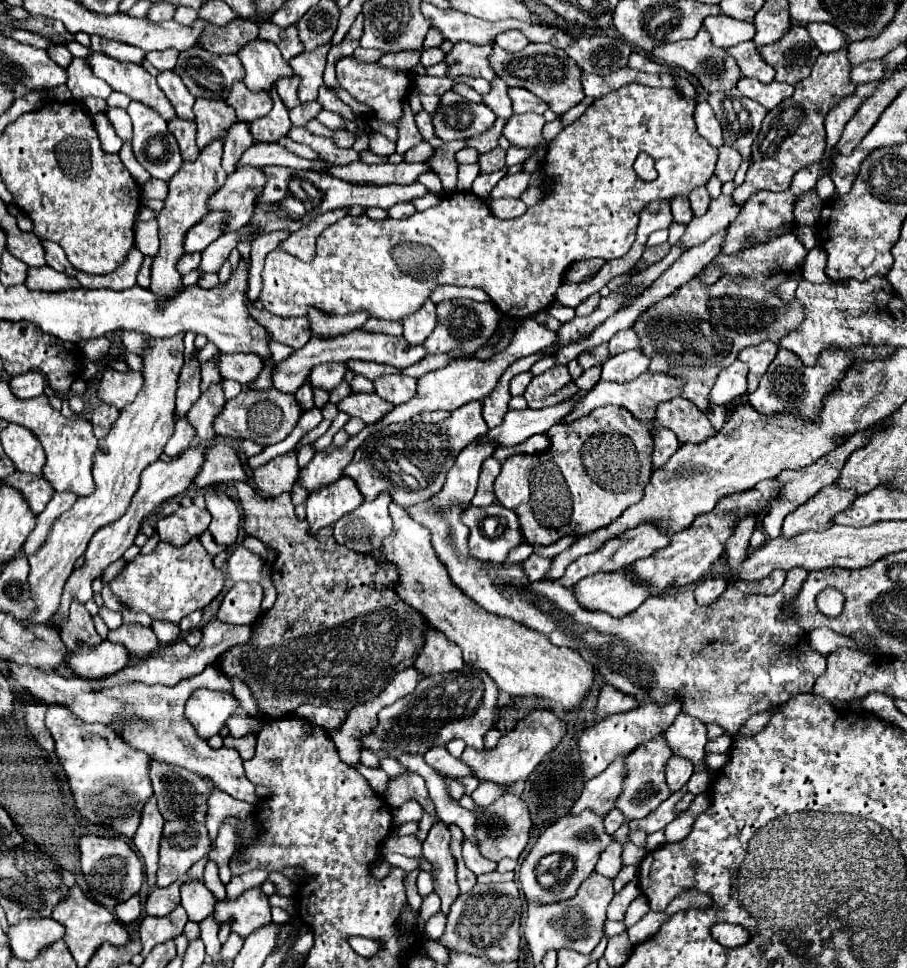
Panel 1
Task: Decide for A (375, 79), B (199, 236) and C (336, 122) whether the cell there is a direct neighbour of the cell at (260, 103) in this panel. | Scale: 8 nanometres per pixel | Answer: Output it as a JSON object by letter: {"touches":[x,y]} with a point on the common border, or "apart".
{"A":"apart","B":"apart","C":"apart"}

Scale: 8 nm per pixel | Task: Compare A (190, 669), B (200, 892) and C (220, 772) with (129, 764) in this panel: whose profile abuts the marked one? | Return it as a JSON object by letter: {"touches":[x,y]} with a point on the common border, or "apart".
{"A":"apart","B":"apart","C":{"touches":[76,714]}}

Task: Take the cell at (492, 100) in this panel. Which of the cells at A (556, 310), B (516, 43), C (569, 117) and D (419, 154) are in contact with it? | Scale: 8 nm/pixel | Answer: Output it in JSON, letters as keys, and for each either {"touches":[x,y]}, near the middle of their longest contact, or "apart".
{"A":"apart","B":"apart","C":"apart","D":"apart"}

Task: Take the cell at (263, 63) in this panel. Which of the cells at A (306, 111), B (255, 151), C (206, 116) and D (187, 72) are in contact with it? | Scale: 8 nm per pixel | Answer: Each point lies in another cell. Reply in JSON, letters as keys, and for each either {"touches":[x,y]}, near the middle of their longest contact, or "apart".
{"A":"apart","B":"apart","C":"apart","D":{"touches":[241,66]}}

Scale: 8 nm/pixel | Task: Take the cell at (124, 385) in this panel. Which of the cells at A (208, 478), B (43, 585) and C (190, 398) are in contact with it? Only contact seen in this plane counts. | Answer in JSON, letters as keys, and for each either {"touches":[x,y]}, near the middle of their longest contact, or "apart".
{"A":"apart","B":{"touches":[137,393]},"C":"apart"}

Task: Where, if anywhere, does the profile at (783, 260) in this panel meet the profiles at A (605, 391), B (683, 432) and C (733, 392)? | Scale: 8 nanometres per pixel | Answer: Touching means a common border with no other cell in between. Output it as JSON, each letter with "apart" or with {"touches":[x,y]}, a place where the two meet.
{"A":{"touches":[671,376]},"B":{"touches":[700,411]},"C":{"touches":[711,401]}}

